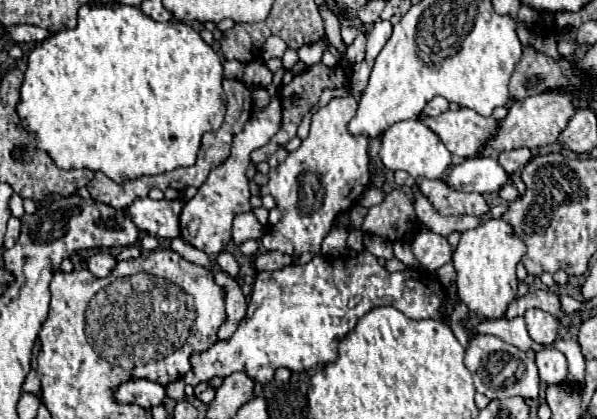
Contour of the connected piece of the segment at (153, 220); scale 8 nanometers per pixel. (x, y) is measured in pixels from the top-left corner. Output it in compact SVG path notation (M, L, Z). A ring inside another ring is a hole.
M141 197L129 205L127 215L131 221L145 233L163 237L163 239L175 239L179 237L179 215L183 209L183 201L153 201L149 197Z

